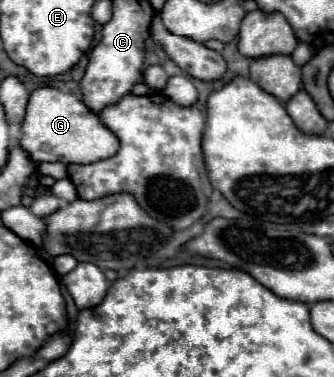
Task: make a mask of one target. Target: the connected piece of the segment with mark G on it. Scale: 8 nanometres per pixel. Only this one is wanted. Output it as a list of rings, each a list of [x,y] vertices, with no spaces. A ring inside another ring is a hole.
[[[52,86],[36,88],[30,94],[26,116],[22,122],[20,146],[28,158],[36,164],[40,162],[64,162],[64,164],[90,164],[106,160],[118,152],[118,138],[98,122],[86,104],[76,94],[60,92]],[[44,146],[48,150],[44,150]]]

